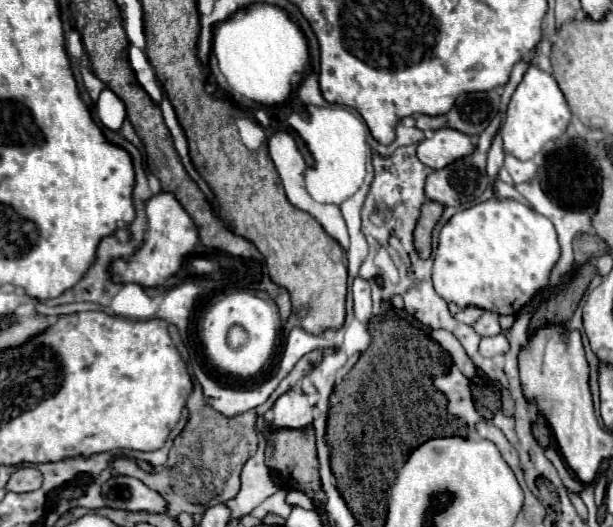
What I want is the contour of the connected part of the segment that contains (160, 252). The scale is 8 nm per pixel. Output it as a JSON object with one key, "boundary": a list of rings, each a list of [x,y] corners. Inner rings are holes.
{"boundary":[[[158,193],[154,195],[146,205],[148,215],[148,231],[144,237],[144,245],[134,253],[132,259],[118,259],[112,263],[112,275],[118,283],[138,283],[142,287],[158,287],[162,285],[170,275],[174,275],[188,253],[192,253],[196,241],[198,241],[198,229],[192,221],[192,217],[186,213],[186,209],[176,201],[172,193]]]}

